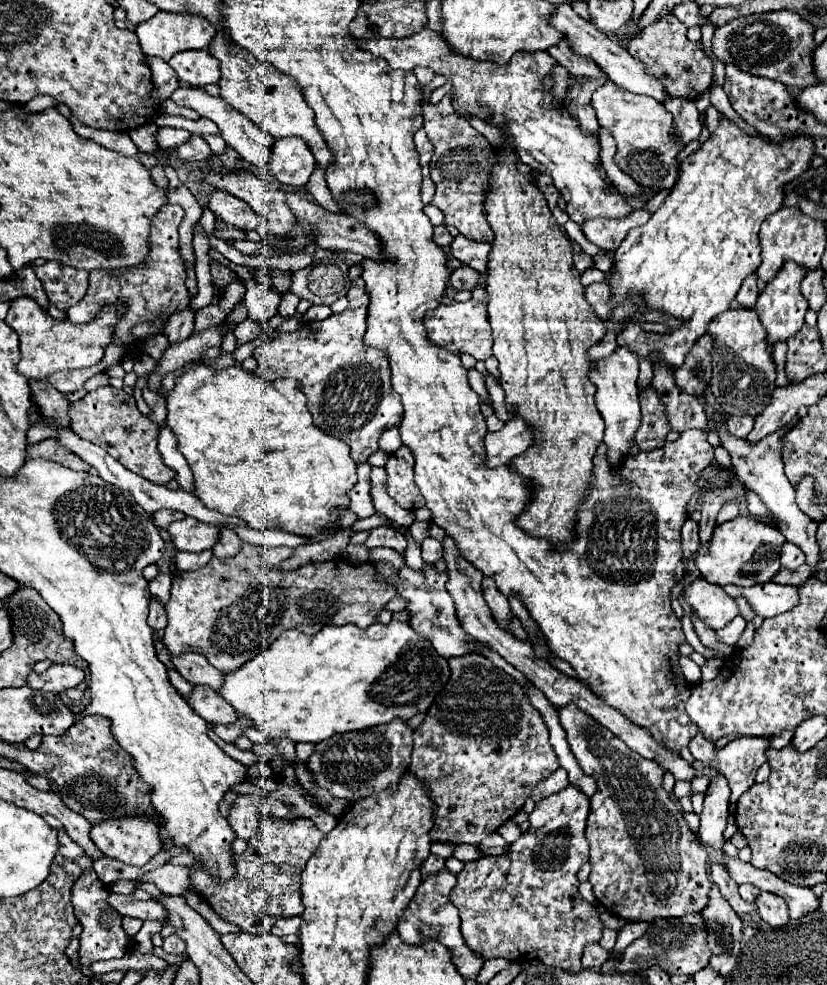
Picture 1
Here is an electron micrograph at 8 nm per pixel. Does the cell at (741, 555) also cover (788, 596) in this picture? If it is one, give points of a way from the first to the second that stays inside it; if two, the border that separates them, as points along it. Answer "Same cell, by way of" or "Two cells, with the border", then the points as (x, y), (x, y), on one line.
Two cells, with the border (723, 587), (726, 585), (749, 587), (755, 584), (766, 584), (767, 582), (771, 581)

